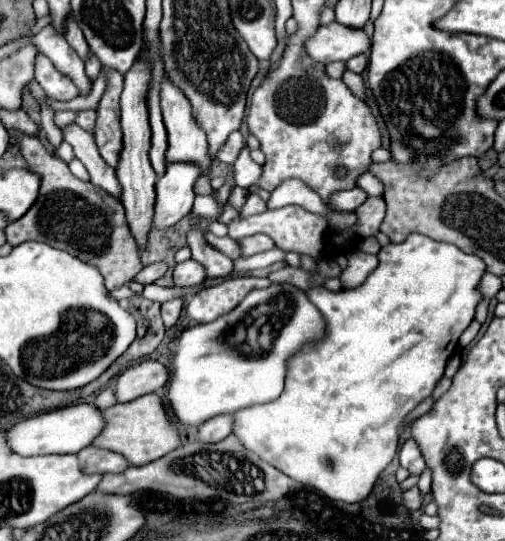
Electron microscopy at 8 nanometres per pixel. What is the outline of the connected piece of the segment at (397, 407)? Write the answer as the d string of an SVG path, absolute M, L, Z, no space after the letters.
M410 234L408 240L404 240L402 244L388 244L380 250L378 268L358 288L342 290L342 292L330 292L324 286L310 288L306 292L308 298L316 304L316 308L324 314L324 318L328 322L328 330L326 330L324 340L306 346L302 352L298 352L290 360L288 378L286 378L286 386L284 386L282 396L278 396L272 402L256 404L256 406L244 408L244 410L234 414L234 434L242 440L242 444L246 444L246 448L250 448L252 452L258 452L258 456L262 456L264 460L270 460L270 464L274 464L278 470L286 472L286 476L290 476L292 480L306 484L306 486L312 486L316 490L322 490L322 494L328 496L330 500L362 502L370 494L380 472L390 464L390 460L396 454L400 424L424 398L428 398L432 394L436 382L444 376L444 368L446 368L448 358L452 356L452 348L456 346L458 334L474 320L476 306L482 300L478 284L480 284L484 272L486 272L486 264L482 264L482 260L478 256L466 254L448 242L436 242L436 240L430 240L428 236L422 236L422 234Z

